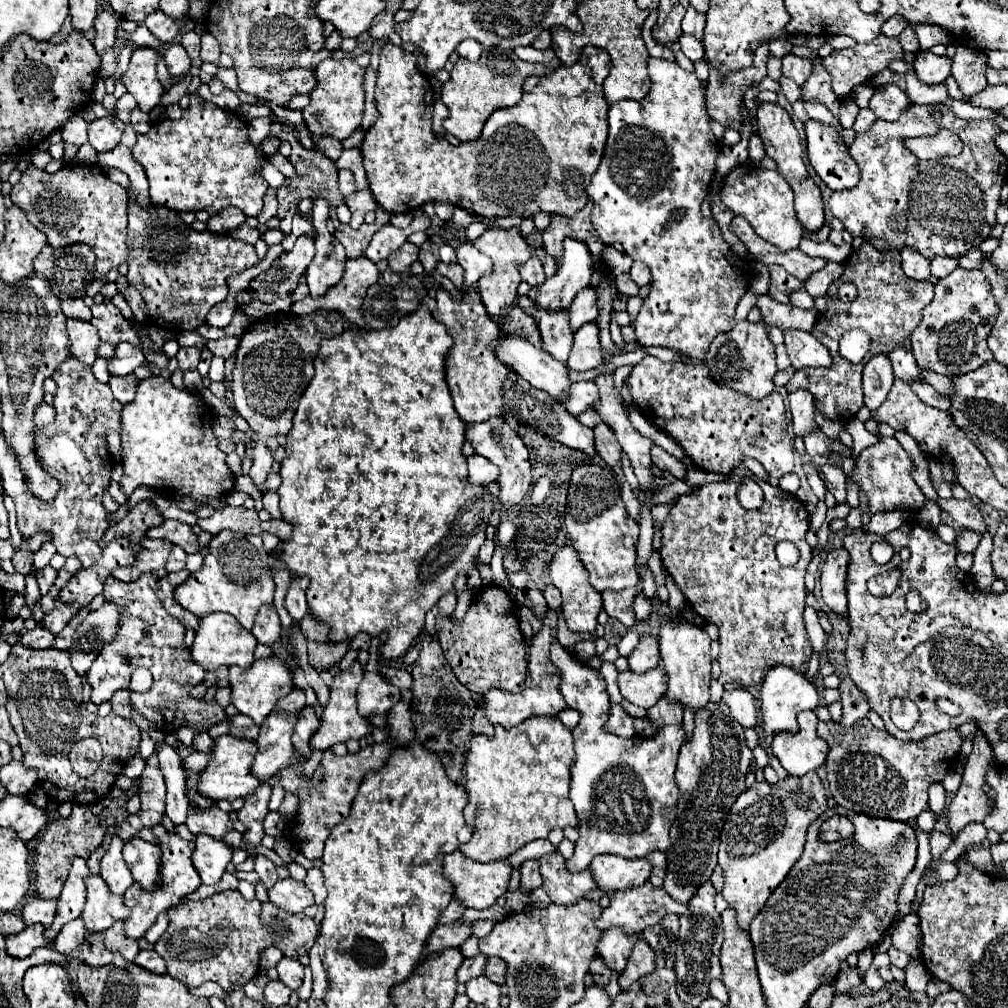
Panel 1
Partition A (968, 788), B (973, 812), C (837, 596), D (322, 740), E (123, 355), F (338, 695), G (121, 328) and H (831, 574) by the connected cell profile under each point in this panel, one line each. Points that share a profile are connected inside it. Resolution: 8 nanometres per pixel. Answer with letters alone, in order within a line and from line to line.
A B
C H
D F
E
G

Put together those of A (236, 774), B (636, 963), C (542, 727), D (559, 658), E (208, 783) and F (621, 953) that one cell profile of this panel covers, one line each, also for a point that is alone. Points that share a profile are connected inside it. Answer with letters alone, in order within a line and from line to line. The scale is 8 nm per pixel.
A E
B
C
D
F

